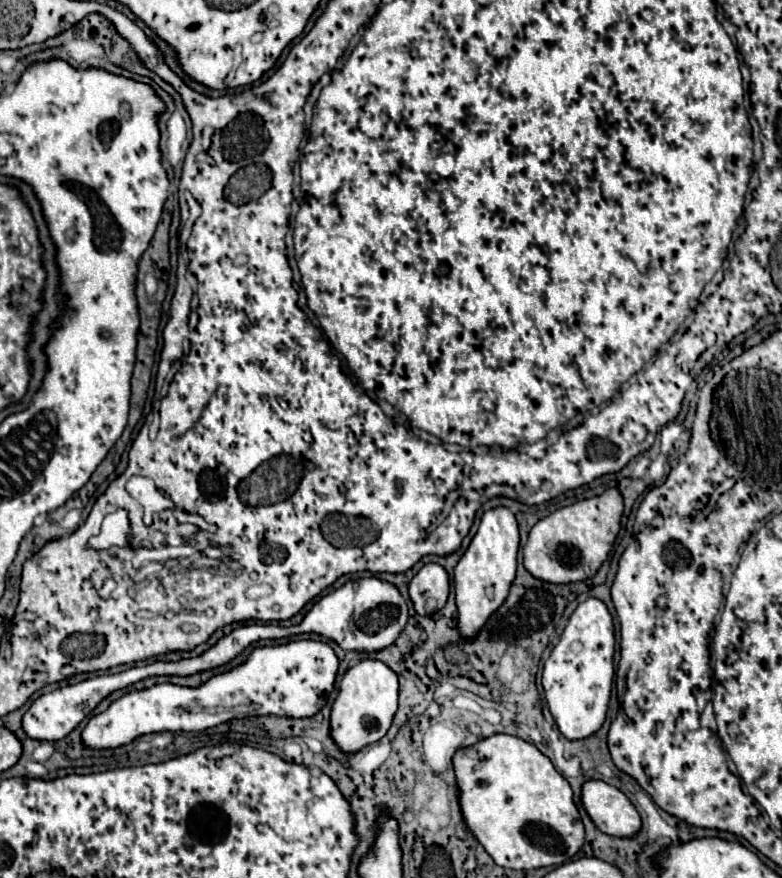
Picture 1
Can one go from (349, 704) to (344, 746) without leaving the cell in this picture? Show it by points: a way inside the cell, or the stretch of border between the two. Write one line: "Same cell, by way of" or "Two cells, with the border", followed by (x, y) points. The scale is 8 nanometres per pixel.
Same cell, by way of (352, 725)

